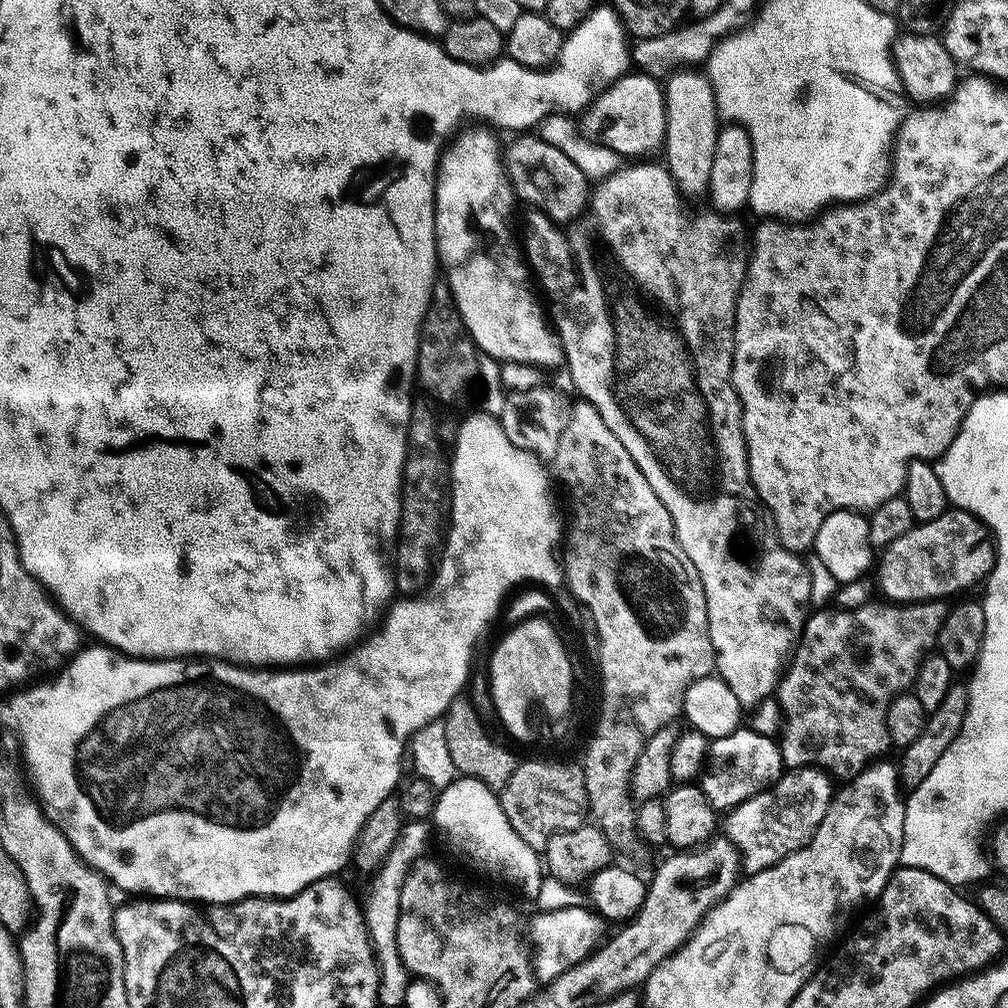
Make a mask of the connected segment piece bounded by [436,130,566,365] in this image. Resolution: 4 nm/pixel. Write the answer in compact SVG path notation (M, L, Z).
M480 131L484 132L464 132L453 139L450 146L445 147L436 170L436 255L443 275L444 272L448 275L446 283L452 291L456 310L483 355L492 356L505 365L563 365L566 360L564 349L558 346L555 331L550 330L549 317L540 316L540 304L532 300L533 281L524 277L526 260L518 251L517 237L515 240L508 236L512 228L508 211L512 208L513 197L508 174L502 170L502 144L492 140L491 131Z

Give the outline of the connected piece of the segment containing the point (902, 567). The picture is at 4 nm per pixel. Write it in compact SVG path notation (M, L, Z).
M949 510L930 522L917 523L898 542L890 542L879 553L874 584L879 595L894 604L944 600L971 584L979 585L995 560L996 545L984 523L968 512Z

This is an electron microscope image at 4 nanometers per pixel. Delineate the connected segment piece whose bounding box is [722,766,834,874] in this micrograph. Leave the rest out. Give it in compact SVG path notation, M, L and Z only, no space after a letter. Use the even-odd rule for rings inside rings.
M809 766L785 771L765 792L742 802L723 817L722 832L740 851L745 873L761 872L805 847L834 799L833 777L823 768Z

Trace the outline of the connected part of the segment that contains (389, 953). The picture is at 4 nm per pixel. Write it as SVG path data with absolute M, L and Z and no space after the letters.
M412 820L403 825L400 837L394 842L390 854L384 859L384 863L380 865L378 871L375 873L375 876L377 876L372 882L372 890L368 894L368 901L362 904L364 925L368 928L368 938L373 953L378 957L379 971L383 975L385 972L388 976L396 976L398 974L401 975L402 972L400 957L396 955L396 919L400 913L400 893L398 889L402 886L404 876L412 868L412 863L425 855L424 847L428 844L428 828L430 829L428 820Z

